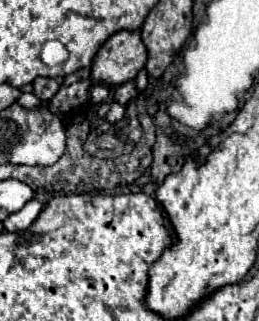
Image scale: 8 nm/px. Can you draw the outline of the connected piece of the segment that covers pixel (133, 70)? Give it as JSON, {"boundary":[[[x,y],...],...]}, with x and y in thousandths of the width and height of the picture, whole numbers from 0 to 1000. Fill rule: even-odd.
{"boundary":[[[456,97],[378,159],[355,196],[355,252],[417,259],[425,271],[471,265],[533,234],[564,202],[564,146],[548,140],[541,97]]]}

